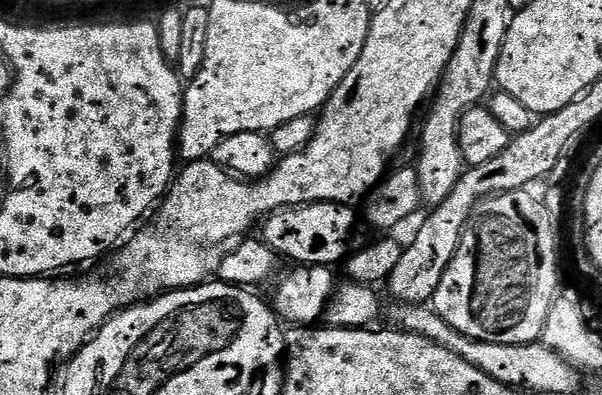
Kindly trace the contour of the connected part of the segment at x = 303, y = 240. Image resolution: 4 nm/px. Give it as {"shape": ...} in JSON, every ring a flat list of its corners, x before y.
{"shape":[[314,201,311,205,296,205,267,214,262,222,261,240,280,258,288,257,303,267,321,265,335,267,352,252,355,228,359,221,352,206,337,201]]}

